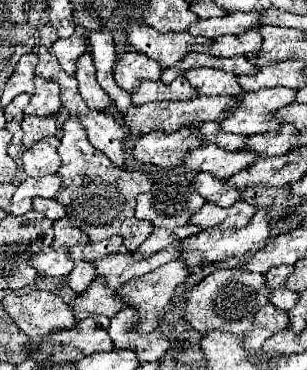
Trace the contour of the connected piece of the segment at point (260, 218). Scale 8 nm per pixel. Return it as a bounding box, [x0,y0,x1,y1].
[182,211,270,267]

